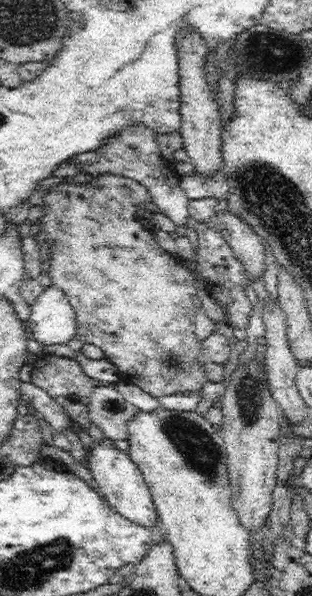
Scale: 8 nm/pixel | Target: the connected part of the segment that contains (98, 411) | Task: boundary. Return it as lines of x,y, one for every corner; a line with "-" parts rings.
97,386
90,395
87,406
90,420
110,440
127,440
127,420
132,418
138,407
126,401
118,390
110,386

